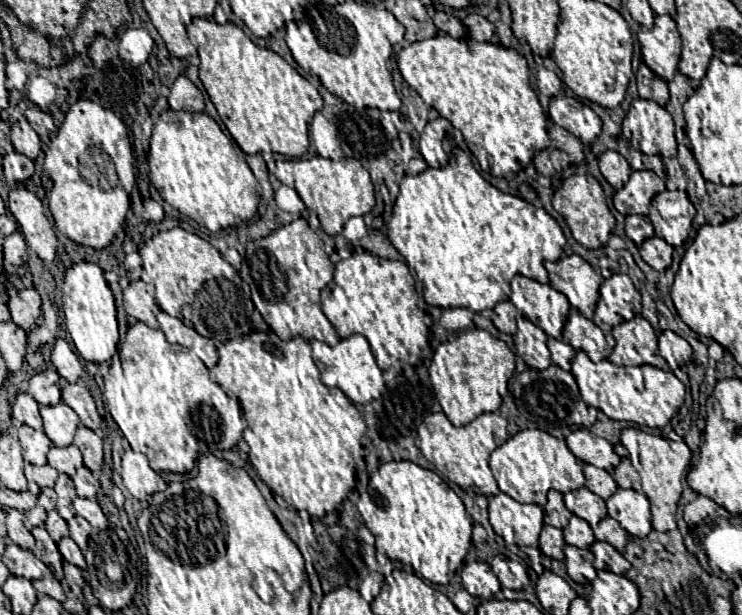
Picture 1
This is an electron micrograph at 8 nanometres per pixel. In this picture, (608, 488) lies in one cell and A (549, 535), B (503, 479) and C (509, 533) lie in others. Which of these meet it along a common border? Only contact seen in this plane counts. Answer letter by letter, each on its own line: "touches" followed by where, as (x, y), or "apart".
A: apart
B: touches (583, 474)
C: apart

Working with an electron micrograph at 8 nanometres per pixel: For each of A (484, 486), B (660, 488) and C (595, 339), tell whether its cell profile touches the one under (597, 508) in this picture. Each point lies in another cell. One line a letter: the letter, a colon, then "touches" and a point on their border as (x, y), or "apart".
A: apart
B: apart
C: apart

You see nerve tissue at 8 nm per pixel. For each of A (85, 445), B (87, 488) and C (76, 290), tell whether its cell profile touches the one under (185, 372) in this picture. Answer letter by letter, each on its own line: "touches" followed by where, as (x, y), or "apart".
A: apart
B: apart
C: touches (115, 353)

